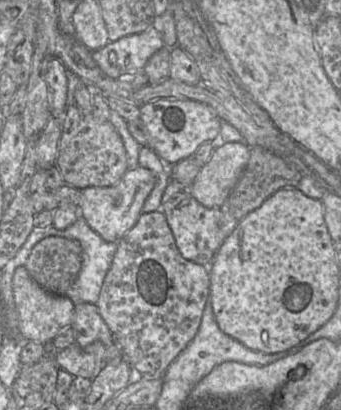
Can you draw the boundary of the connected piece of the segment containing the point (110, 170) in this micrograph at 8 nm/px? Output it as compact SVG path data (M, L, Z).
M75 104L66 108L62 118L62 132L55 166L64 182L79 190L113 186L129 169L123 141L114 126L109 121L97 122L92 113L84 115Z

